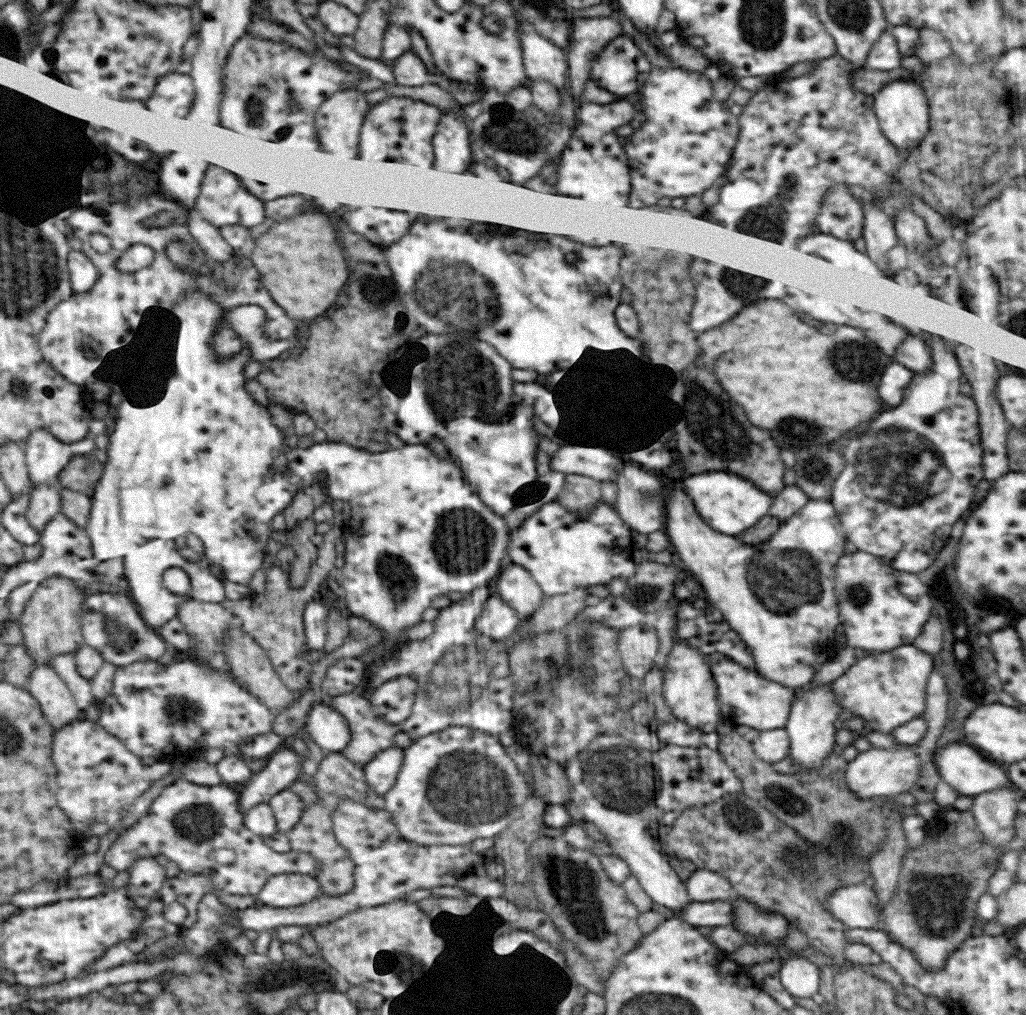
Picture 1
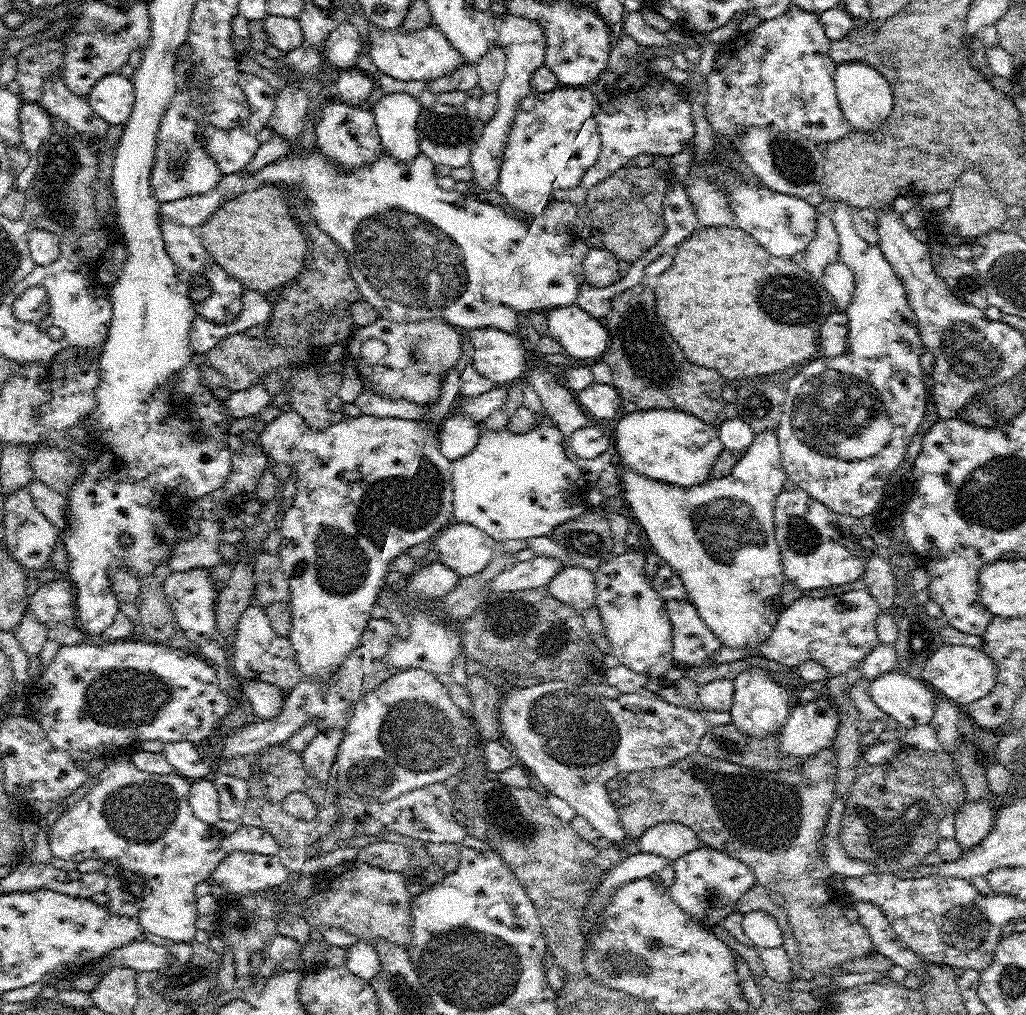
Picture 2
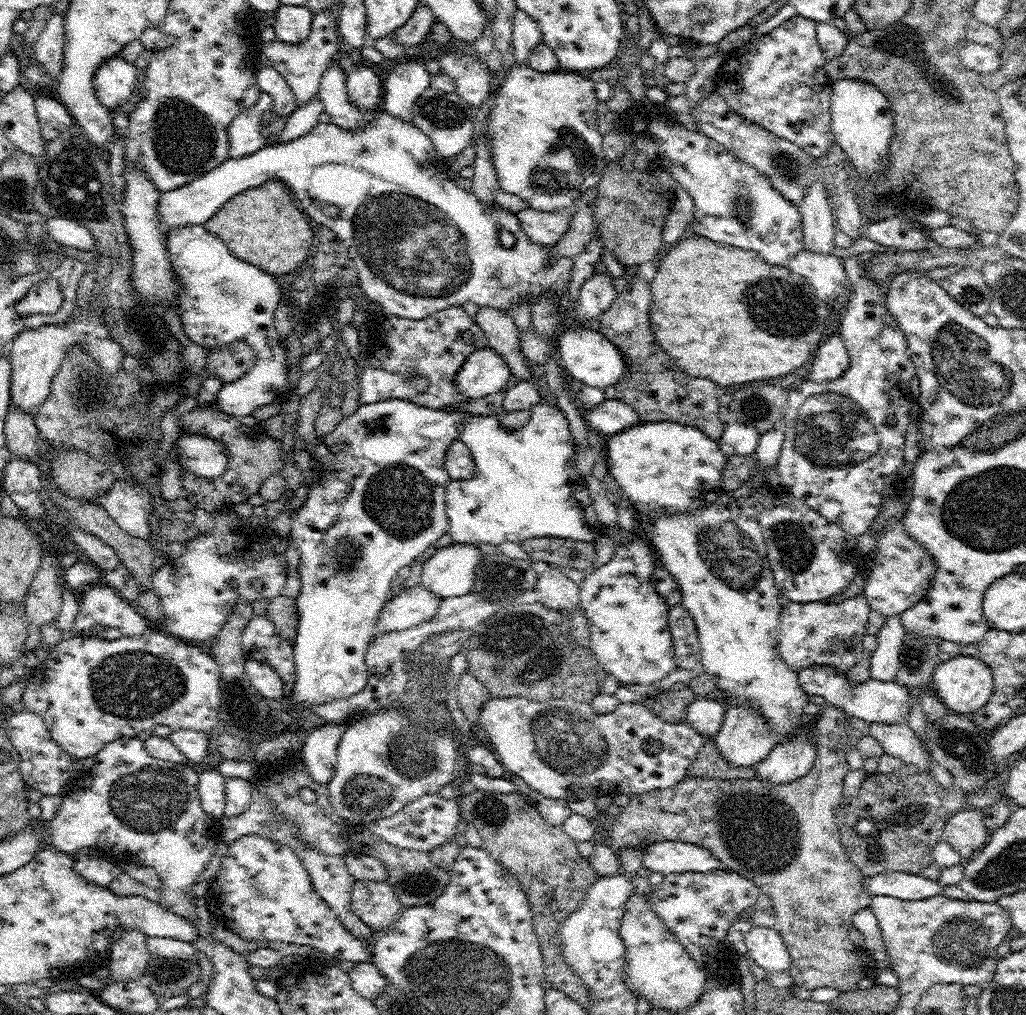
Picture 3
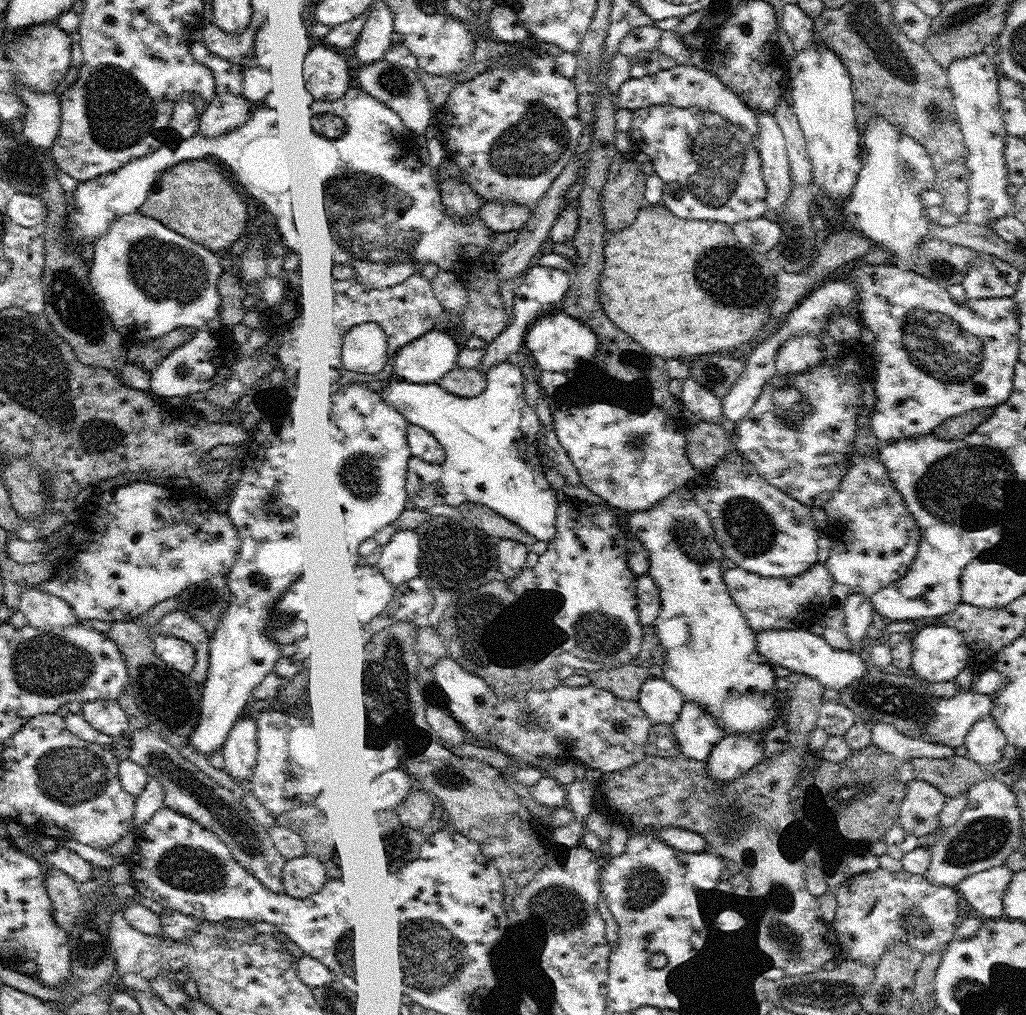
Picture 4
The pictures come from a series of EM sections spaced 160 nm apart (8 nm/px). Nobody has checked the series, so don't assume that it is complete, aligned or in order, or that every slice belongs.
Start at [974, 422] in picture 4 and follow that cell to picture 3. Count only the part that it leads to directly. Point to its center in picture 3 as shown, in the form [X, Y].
[1001, 430]

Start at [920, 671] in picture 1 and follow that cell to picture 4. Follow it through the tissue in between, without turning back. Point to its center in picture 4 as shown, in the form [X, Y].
[770, 604]

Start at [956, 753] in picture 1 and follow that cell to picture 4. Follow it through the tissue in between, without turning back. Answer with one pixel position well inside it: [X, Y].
[802, 651]

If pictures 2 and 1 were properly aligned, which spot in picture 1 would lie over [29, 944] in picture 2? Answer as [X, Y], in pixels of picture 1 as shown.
[85, 946]

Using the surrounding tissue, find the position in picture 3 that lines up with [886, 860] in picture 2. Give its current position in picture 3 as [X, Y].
[881, 873]

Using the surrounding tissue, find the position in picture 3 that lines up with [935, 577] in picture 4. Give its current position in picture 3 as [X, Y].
[963, 603]

